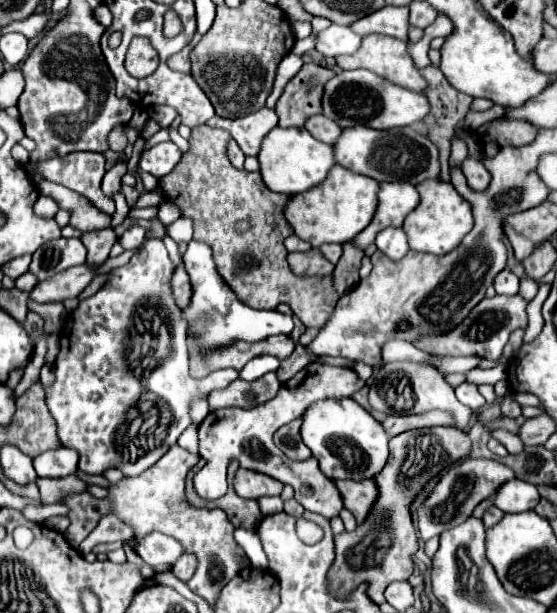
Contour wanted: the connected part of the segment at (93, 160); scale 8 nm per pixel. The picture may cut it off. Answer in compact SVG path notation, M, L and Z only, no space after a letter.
M73 152L65 157L51 157L51 159L43 159L43 161L29 161L25 167L29 173L37 173L47 181L55 181L63 187L69 187L73 191L77 191L80 195L87 197L98 209L112 215L115 212L115 204L112 199L109 199L101 190L101 182L104 174L106 159L102 153L95 152Z

